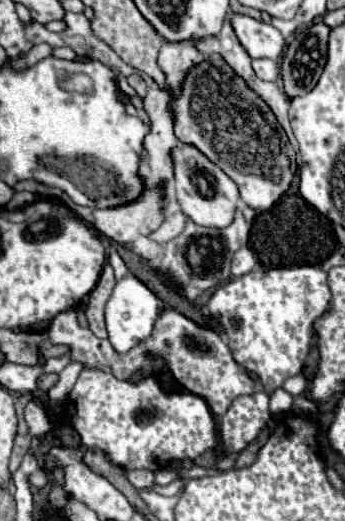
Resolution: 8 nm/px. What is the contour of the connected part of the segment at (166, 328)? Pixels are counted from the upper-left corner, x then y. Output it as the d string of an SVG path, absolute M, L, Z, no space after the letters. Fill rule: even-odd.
M74 308L58 312L52 318L48 340L50 344L68 346L72 362L80 362L84 364L84 368L92 368L92 370L106 370L108 374L114 374L118 380L128 380L136 372L140 372L142 378L148 378L156 370L156 362L162 360L170 370L172 378L180 386L184 386L188 392L208 402L208 408L216 418L220 418L230 408L234 396L248 396L256 392L256 384L248 378L246 370L238 368L222 336L212 328L198 326L196 322L192 322L190 318L186 318L174 308L162 308L150 338L140 342L126 354L118 354L108 340L96 338L88 328L80 328Z

